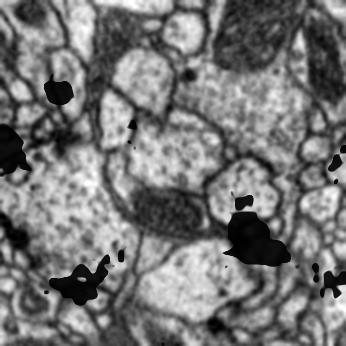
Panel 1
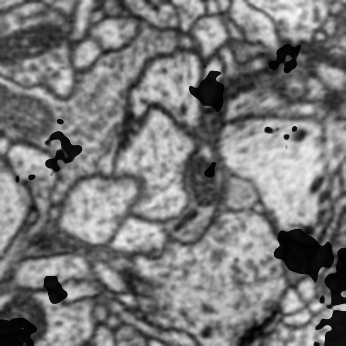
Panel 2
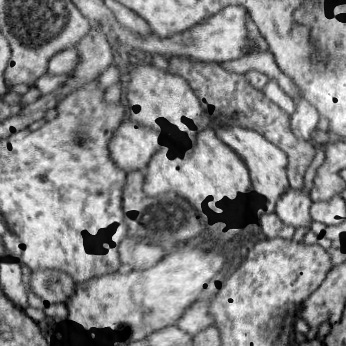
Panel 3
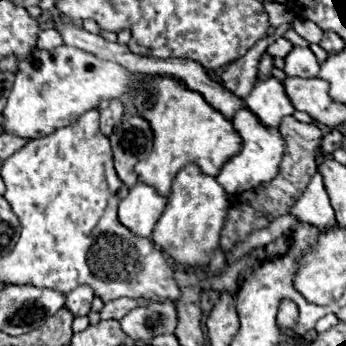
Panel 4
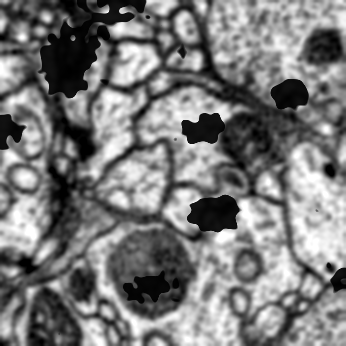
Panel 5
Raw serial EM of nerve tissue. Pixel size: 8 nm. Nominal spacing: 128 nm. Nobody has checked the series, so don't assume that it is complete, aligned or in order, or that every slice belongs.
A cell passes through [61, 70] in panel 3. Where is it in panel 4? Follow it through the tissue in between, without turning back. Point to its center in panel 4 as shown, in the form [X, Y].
[154, 319]

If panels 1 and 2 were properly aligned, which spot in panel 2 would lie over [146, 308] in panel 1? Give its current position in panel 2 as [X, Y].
[302, 186]

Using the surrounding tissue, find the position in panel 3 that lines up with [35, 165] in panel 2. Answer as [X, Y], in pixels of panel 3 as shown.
[203, 35]

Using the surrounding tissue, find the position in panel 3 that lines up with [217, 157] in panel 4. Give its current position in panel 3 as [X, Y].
[218, 156]

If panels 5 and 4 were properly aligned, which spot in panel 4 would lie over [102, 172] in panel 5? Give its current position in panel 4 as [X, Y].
[221, 217]

